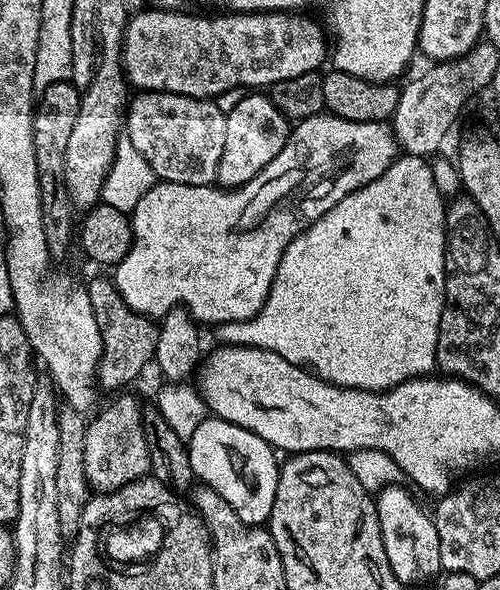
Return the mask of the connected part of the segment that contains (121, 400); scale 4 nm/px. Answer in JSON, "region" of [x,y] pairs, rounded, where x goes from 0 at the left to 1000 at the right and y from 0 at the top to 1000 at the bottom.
{"region":[[[238,666],[206,698],[174,719],[170,734],[170,808],[184,834],[240,832],[250,822],[288,810],[300,800],[298,764],[286,732],[282,683],[262,669]]]}

